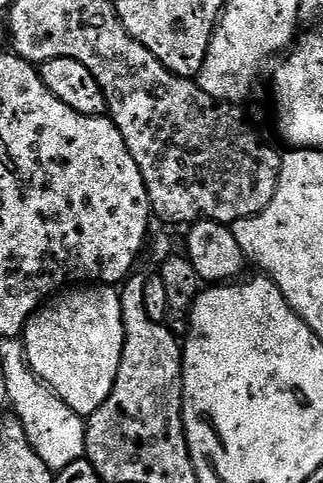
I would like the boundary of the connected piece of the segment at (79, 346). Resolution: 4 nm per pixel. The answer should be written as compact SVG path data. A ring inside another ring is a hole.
M91 284L86 288L67 288L56 293L49 304L44 304L32 314L23 328L21 341L27 365L43 385L52 390L73 412L89 416L105 404L117 380L117 368L123 351L123 317L120 291L111 284Z

